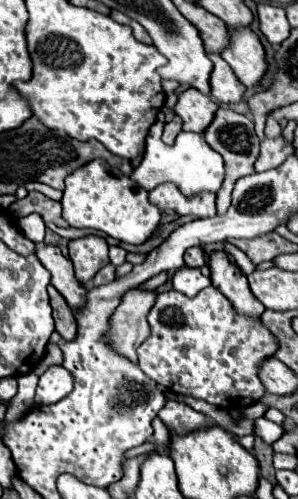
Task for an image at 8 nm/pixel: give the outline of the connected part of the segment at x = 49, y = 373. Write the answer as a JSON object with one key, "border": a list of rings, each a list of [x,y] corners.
{"border":[[[49,367],[41,377],[35,393],[37,405],[51,405],[67,397],[73,389],[73,375],[65,367]]]}

